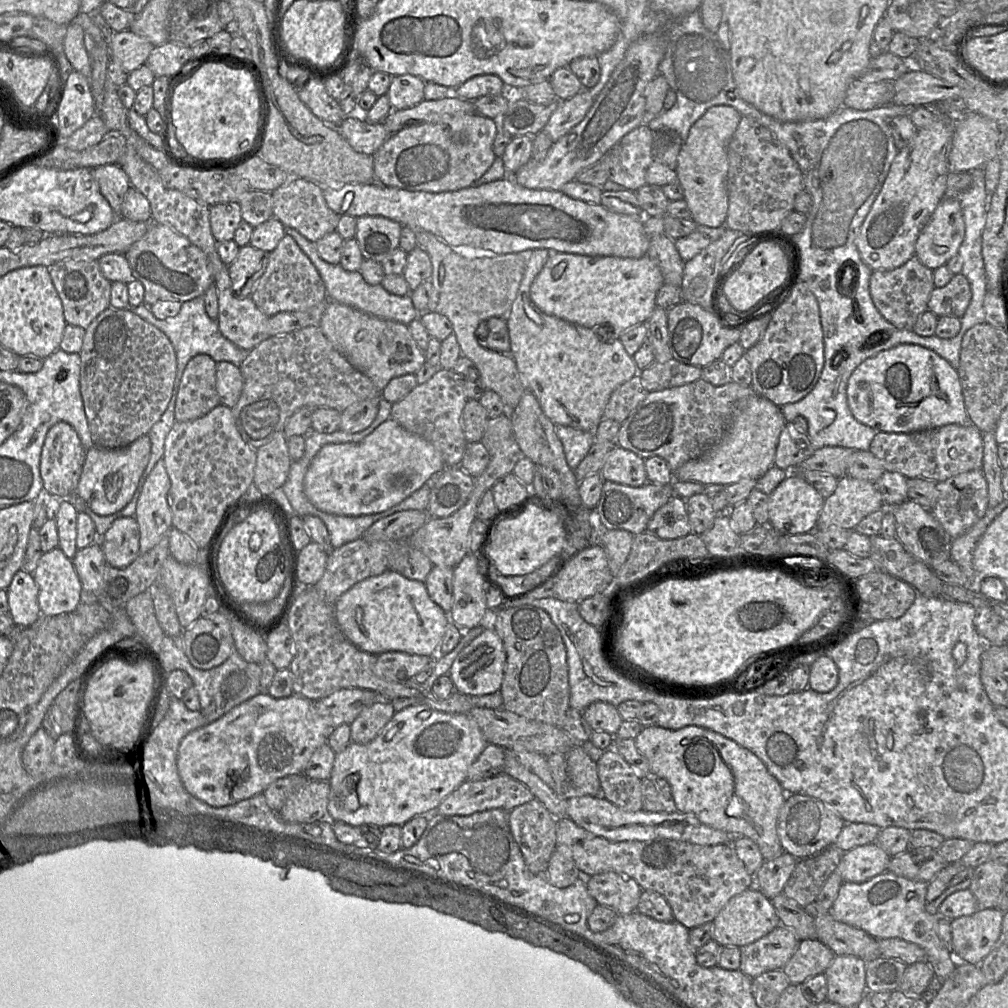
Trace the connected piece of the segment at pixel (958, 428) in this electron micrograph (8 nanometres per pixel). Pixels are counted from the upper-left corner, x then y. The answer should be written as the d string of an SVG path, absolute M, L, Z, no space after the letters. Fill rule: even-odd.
M948 424L911 433L878 432L869 451L882 462L885 471L942 482L964 472L981 470L983 447L983 433L974 424Z

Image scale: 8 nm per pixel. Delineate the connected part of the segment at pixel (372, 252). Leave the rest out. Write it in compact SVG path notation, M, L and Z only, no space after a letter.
M358 217L355 239L363 258L381 264L399 247L402 227L384 217Z

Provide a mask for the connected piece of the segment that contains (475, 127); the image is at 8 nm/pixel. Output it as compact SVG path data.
M480 114L454 115L449 120L402 129L372 155L375 182L392 188L448 192L469 187L491 167L496 156L493 141L499 126Z

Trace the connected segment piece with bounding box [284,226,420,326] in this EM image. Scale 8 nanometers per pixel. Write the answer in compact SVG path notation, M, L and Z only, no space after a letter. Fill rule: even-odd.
M284 226L285 234L291 236L299 248L309 258L317 269L324 285L329 301L335 301L349 306L363 313L408 325L414 319L419 318L420 313L414 308L409 295L396 296L388 293L381 285L371 286L366 283L359 272L349 272L344 270L339 264L325 262L319 256L315 243L310 242L298 231Z

